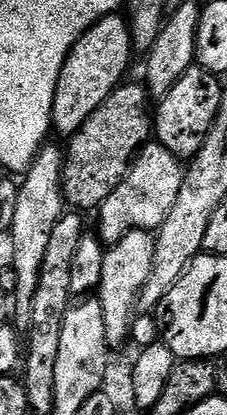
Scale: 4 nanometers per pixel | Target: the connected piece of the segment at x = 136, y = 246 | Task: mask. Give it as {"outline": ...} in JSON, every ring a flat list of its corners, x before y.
{"outline":[[135,230,127,234,105,253,103,278,97,287,95,296,103,306,103,326,107,326,107,338,110,345,117,346,130,339,135,313,139,308,141,291,147,286,155,266,155,246,157,238,154,233]]}

